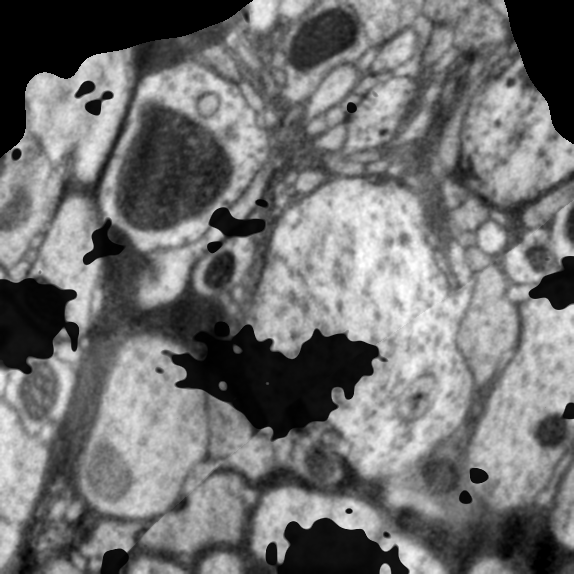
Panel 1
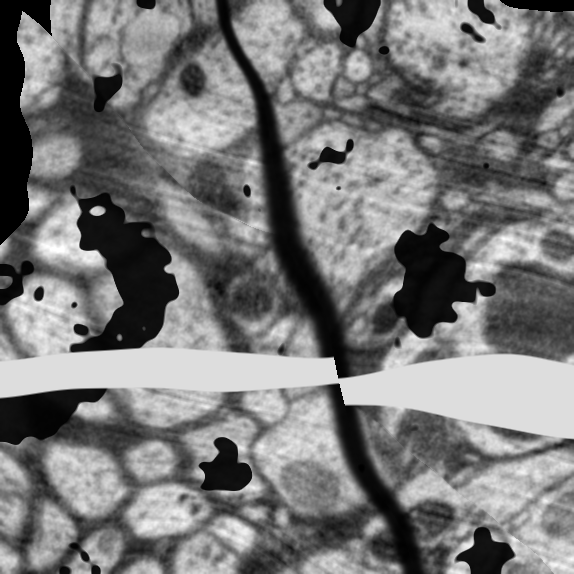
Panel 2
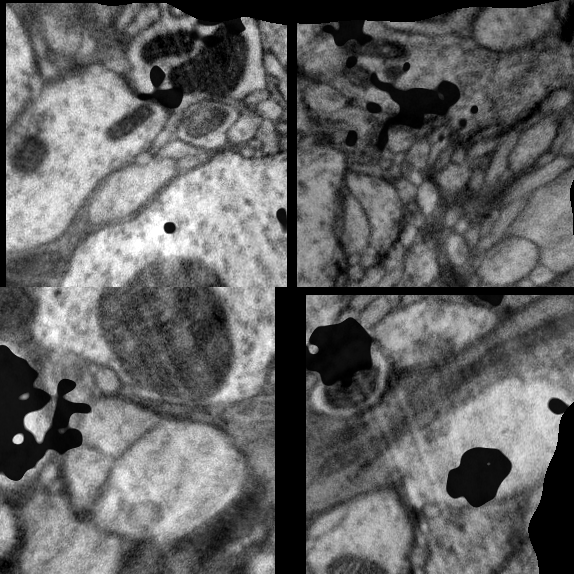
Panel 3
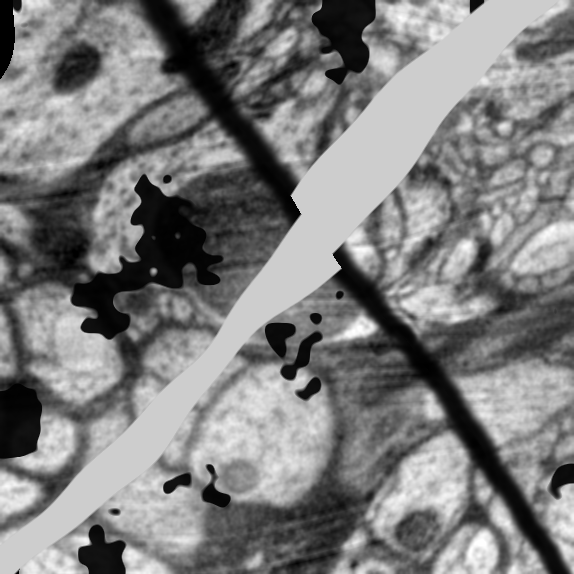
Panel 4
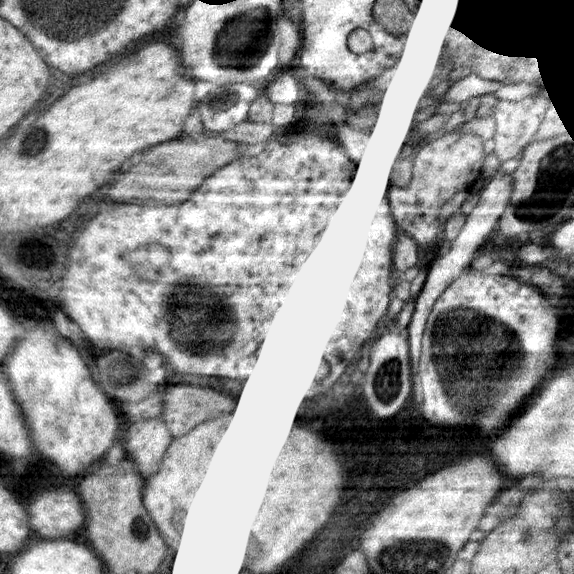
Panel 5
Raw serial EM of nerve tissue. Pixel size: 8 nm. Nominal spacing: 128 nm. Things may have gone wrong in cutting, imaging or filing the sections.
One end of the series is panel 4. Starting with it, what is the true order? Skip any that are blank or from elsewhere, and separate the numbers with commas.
4, 3, 5, 1, 2

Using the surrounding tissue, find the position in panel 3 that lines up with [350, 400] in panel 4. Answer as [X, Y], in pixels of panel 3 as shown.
[239, 449]

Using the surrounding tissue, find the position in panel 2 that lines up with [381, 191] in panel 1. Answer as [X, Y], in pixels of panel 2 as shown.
[415, 141]

